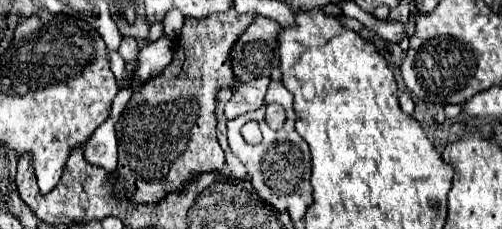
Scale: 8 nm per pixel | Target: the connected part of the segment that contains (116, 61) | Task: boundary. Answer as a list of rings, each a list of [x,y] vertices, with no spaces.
[[[109,51],[109,63],[111,63],[111,71],[115,73],[117,77],[117,83],[125,89],[131,85],[131,77],[127,81],[123,81],[123,75],[125,75],[125,61],[123,57],[117,53],[117,51]]]

